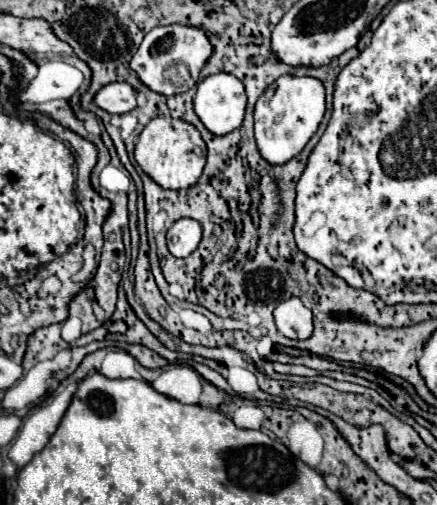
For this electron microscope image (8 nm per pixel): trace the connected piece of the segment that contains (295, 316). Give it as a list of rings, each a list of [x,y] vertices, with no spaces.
[[[298,297],[280,303],[274,309],[274,321],[278,331],[288,339],[308,339],[314,331],[312,311]]]

